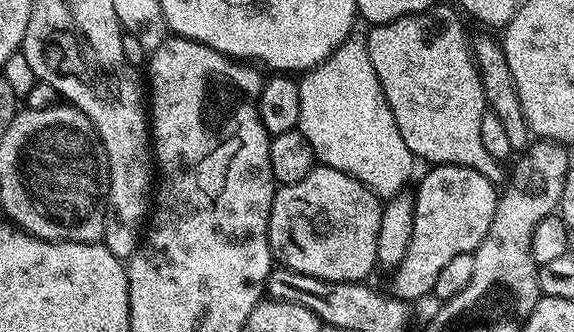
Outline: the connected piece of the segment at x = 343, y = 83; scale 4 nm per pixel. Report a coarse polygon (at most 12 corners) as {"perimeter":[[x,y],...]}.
{"perimeter":[[347,38],[298,80],[322,166],[398,195],[417,160]]}

